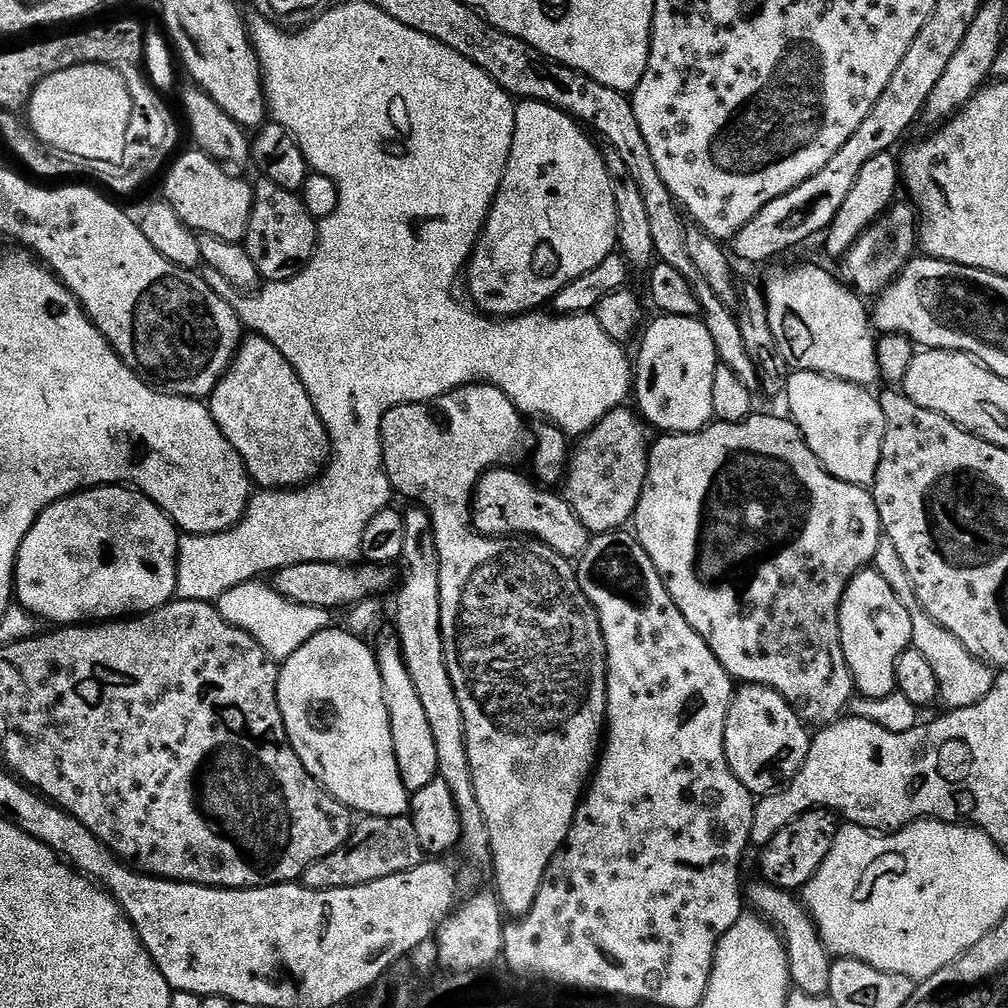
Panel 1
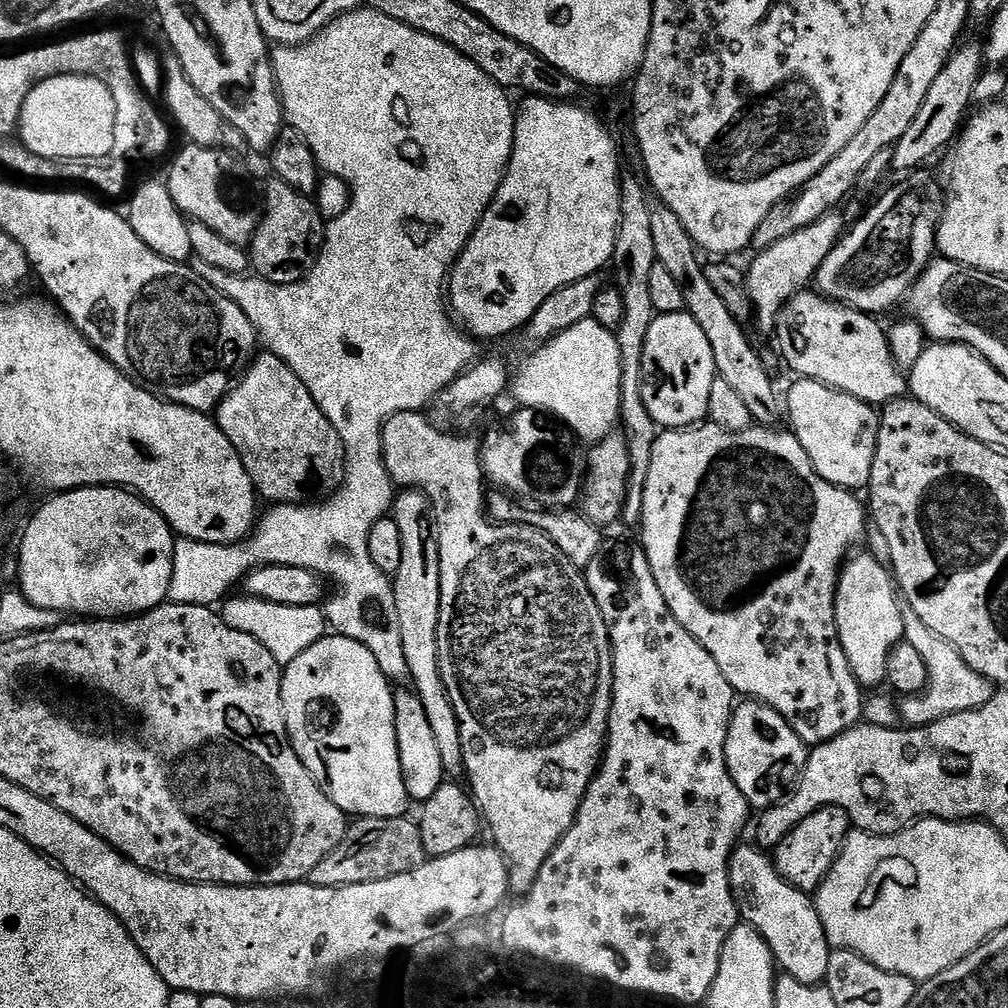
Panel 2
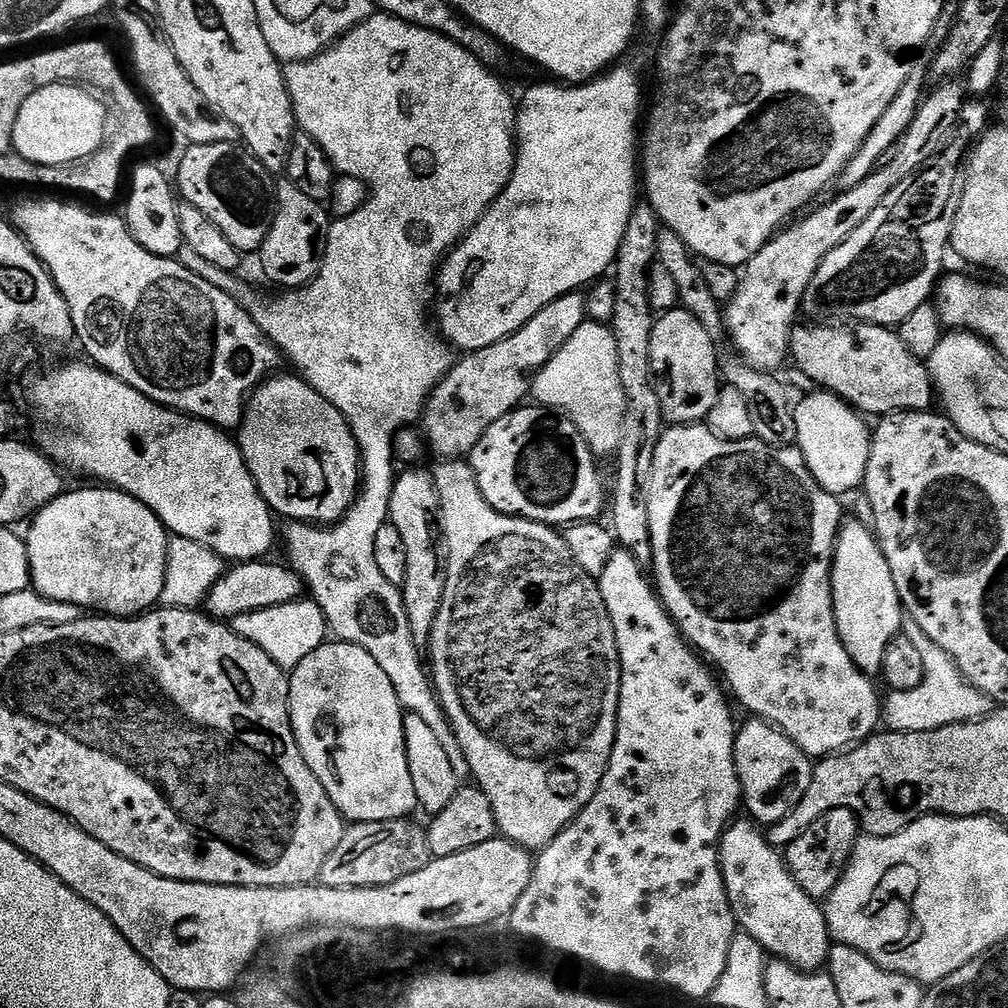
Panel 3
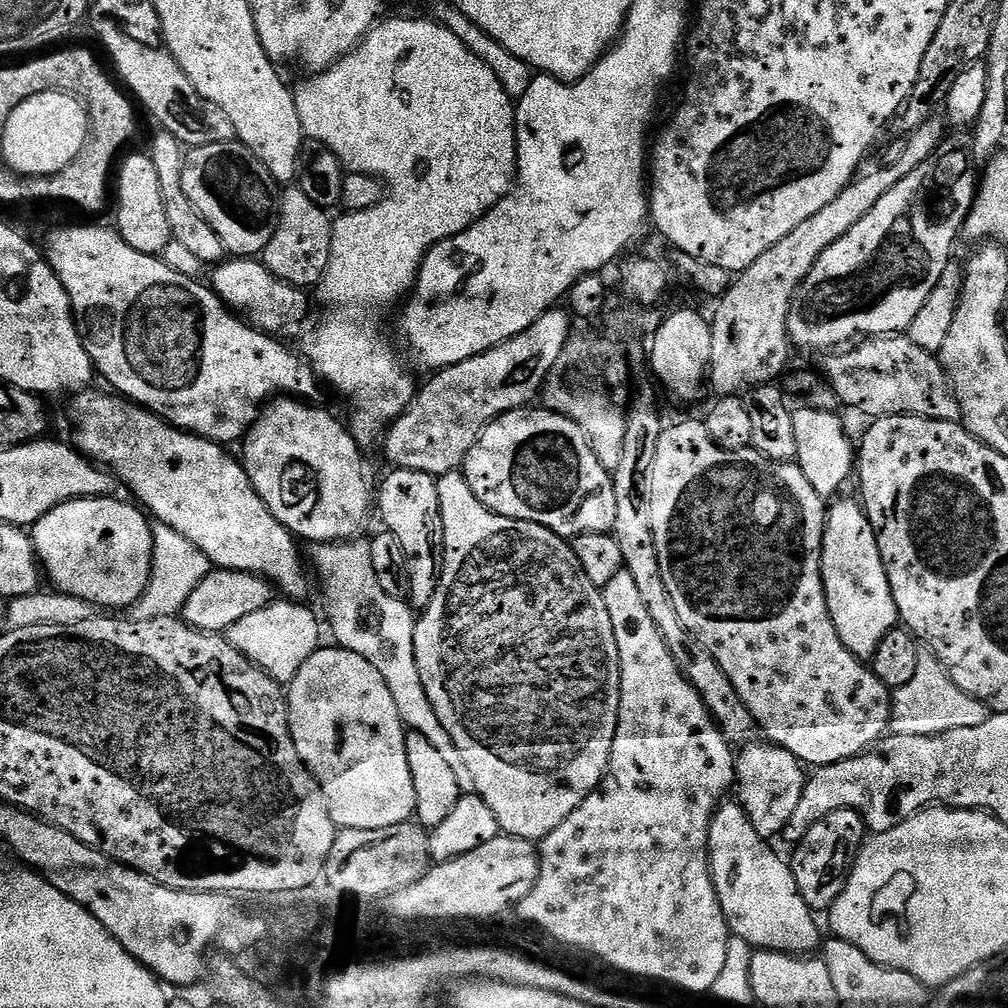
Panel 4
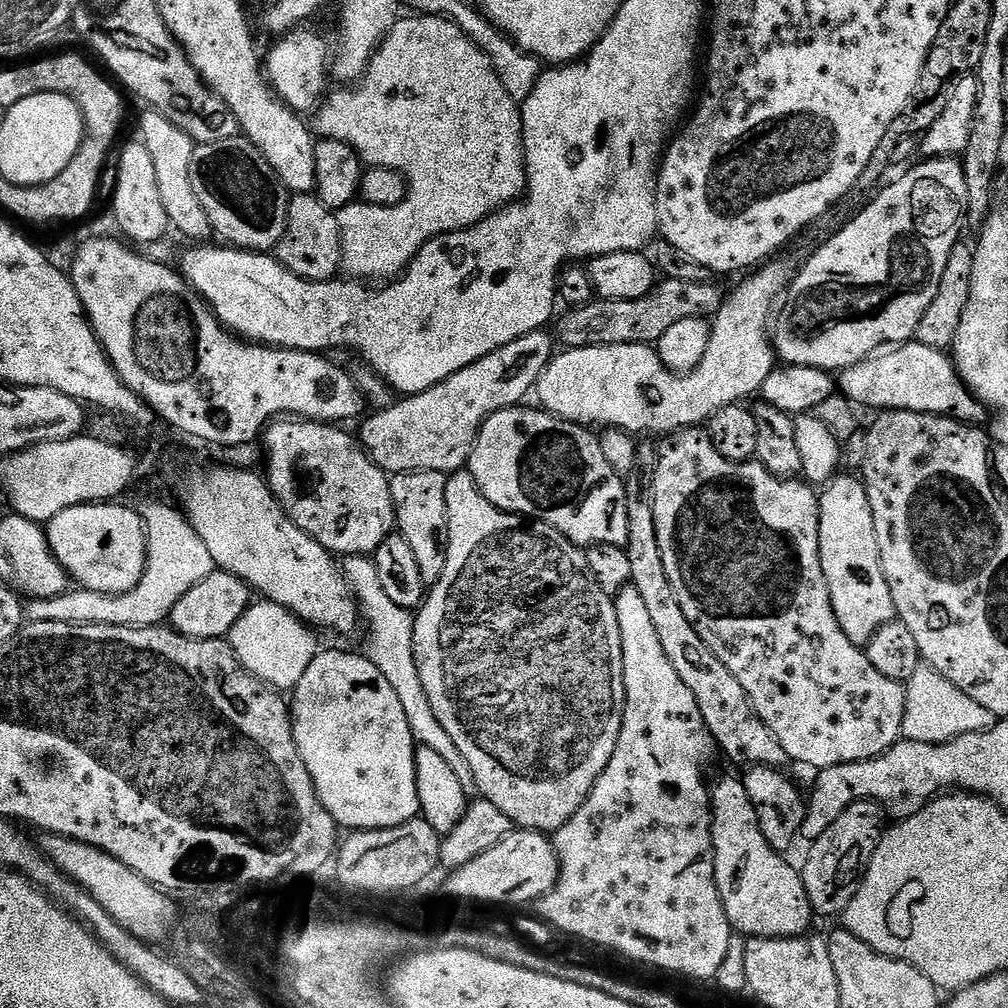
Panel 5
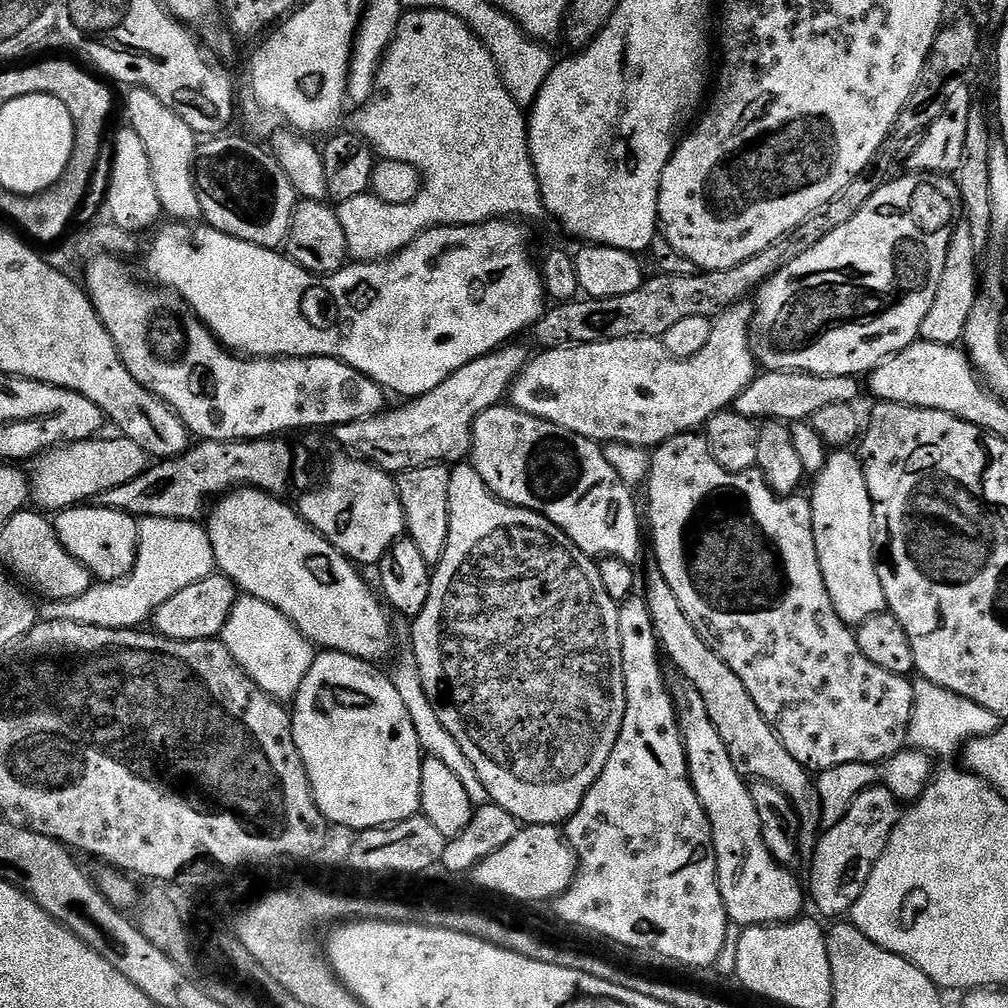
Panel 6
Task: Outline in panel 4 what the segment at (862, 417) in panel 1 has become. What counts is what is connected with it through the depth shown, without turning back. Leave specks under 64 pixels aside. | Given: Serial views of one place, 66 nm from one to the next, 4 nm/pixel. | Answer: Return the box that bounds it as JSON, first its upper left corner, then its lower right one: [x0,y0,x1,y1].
[792,407,858,497]

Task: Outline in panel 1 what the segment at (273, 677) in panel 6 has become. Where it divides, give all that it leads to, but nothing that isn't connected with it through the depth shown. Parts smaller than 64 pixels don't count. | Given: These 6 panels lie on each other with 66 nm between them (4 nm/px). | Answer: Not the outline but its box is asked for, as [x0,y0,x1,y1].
[218,582,333,662]

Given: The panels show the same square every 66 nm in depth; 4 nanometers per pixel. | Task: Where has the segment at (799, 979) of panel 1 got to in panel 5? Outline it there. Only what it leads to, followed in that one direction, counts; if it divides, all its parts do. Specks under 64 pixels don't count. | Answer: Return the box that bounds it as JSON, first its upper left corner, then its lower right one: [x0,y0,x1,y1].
[711,779,814,938]

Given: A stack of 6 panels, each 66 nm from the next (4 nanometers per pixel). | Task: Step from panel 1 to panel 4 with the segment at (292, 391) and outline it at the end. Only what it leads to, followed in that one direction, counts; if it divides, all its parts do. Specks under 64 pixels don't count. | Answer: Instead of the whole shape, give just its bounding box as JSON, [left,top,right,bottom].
[242,394,378,544]

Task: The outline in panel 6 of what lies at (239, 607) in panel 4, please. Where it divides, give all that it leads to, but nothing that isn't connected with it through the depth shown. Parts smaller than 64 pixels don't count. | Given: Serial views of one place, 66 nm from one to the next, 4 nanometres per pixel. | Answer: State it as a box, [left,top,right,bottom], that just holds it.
[150,574,237,640]

